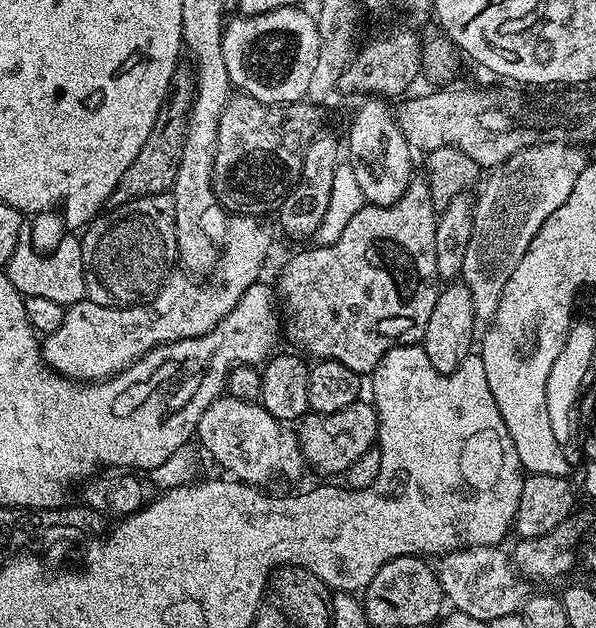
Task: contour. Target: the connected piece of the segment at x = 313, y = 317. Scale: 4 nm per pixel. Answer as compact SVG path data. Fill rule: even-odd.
M416 175L398 203L365 204L358 215L346 223L346 231L342 231L334 243L317 244L316 249L304 249L294 254L280 273L280 293L278 289L286 318L286 333L305 349L305 354L313 353L313 358L337 361L361 375L371 374L382 355L395 345L423 342L426 323L430 323L430 311L434 311L438 292L434 259L437 216L427 180Z

